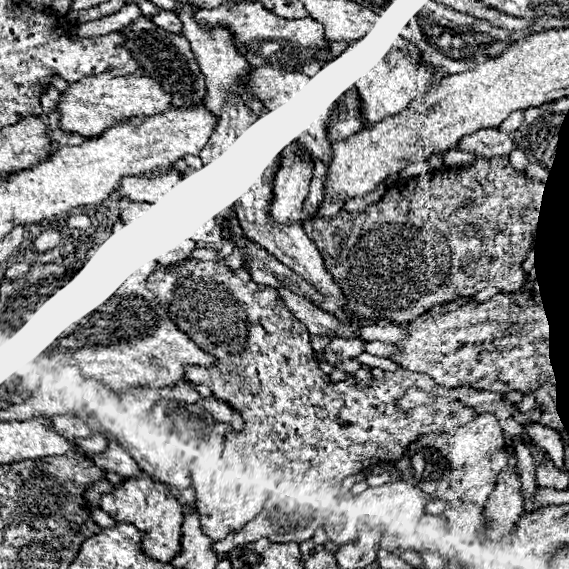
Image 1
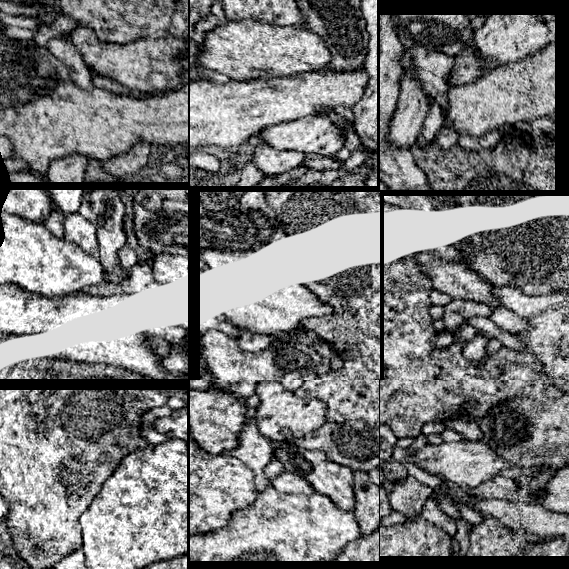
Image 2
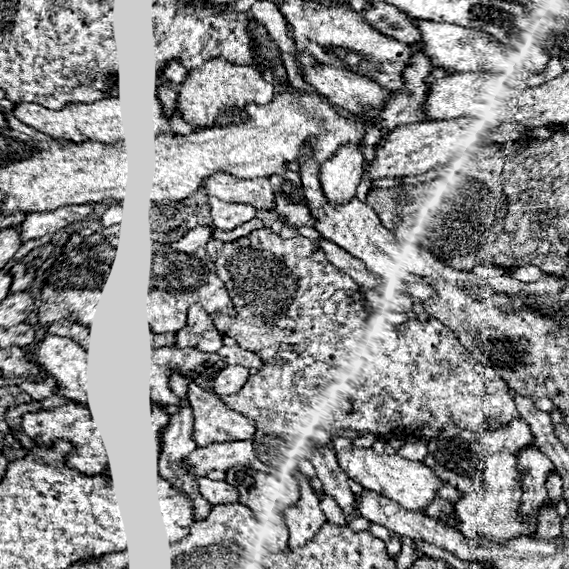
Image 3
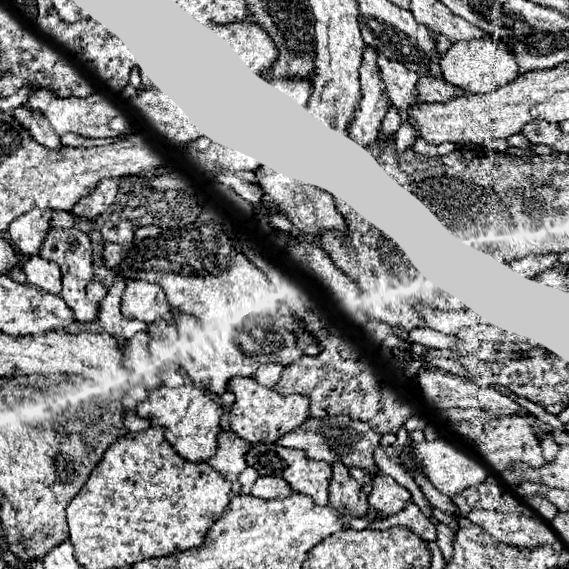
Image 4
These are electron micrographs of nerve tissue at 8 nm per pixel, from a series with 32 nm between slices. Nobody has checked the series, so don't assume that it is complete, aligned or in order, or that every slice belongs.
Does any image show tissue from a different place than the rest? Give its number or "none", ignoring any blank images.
none

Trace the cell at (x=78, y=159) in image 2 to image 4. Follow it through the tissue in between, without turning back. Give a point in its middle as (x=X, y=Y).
(x=29, y=231)

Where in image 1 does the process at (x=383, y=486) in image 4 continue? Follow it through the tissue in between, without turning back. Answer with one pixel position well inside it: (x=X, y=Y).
(x=363, y=553)

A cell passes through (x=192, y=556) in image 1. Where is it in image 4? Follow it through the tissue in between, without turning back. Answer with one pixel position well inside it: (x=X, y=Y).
(x=229, y=462)

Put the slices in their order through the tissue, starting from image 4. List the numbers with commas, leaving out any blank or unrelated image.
4, 2, 1, 3

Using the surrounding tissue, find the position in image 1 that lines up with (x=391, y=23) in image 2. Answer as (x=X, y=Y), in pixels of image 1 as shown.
(x=240, y=43)

